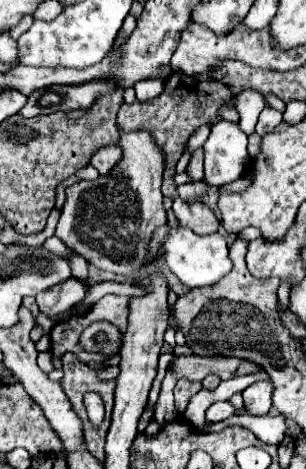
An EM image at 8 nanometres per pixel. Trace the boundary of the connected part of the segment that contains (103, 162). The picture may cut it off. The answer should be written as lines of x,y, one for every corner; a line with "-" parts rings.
110,146
110,148
100,148
92,156
90,164
104,176
104,174
112,172
112,168
116,166
116,162
120,162
120,158
122,158
122,150
118,146

